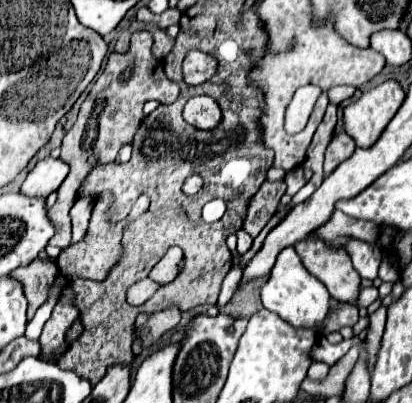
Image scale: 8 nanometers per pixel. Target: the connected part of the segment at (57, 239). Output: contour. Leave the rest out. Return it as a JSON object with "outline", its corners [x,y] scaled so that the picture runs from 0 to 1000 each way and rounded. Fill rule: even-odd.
{"outline":[[[325,82],[311,132],[272,132],[262,146],[257,171],[248,186],[228,201],[223,226],[194,261],[194,280],[175,320],[160,330],[150,365],[146,365],[146,395],[170,414],[165,439],[146,459],[138,474],[138,499],[117,521],[114,533],[136,566],[136,578],[121,593],[126,610],[150,620],[172,605],[172,546],[167,524],[184,499],[194,449],[218,429],[218,419],[238,404],[277,404],[286,370],[301,355],[320,355],[320,340],[350,295],[345,266],[359,246],[379,246],[388,256],[422,256],[437,221],[427,206],[417,206],[398,186],[398,154],[383,151],[364,132],[369,92],[364,82]]]}

